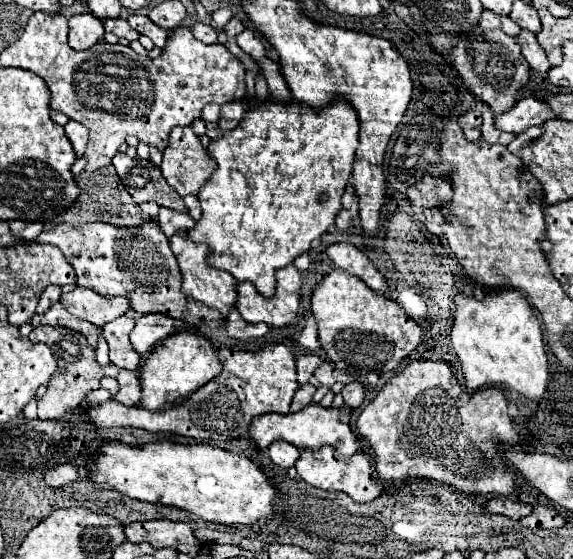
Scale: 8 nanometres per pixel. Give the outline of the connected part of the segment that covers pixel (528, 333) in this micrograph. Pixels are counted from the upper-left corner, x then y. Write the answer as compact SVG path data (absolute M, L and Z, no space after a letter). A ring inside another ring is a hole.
M493 290L477 300L475 296L455 294L455 314L451 328L451 342L459 356L465 384L469 390L485 386L505 386L539 400L547 388L547 354L539 320L527 298L513 290Z

